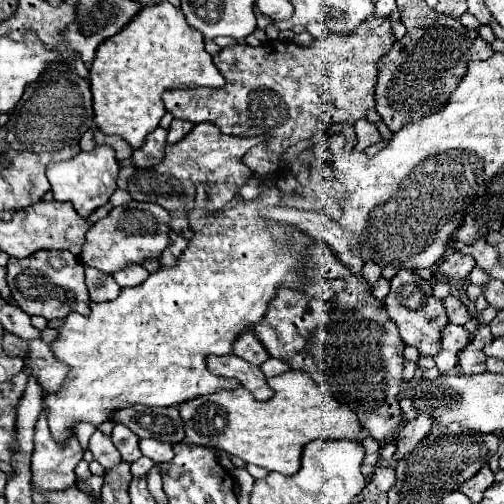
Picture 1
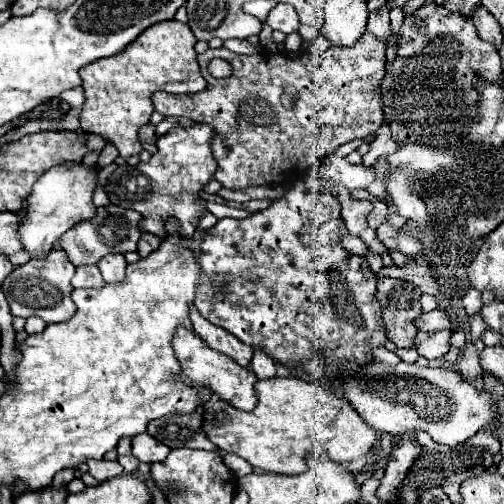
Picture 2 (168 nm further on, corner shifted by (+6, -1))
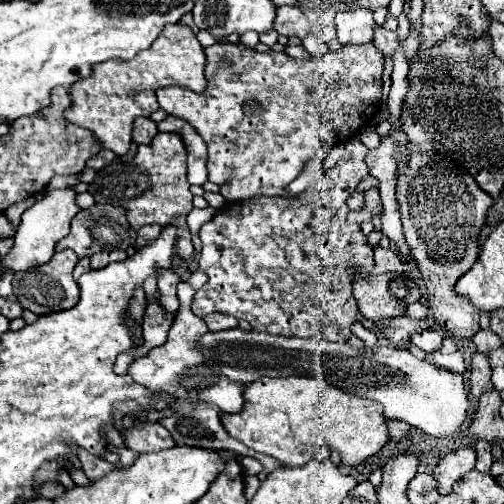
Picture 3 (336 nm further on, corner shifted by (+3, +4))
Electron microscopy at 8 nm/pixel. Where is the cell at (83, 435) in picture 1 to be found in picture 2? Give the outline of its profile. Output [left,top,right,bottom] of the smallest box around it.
[53,469,75,489]

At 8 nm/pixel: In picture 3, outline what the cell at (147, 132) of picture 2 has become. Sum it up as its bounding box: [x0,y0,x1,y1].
[132,117,158,145]

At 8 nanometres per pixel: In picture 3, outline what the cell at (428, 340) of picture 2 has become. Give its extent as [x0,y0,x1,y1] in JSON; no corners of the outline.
[410,329,442,353]

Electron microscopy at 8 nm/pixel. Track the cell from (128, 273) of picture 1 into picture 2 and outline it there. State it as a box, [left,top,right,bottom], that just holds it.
[97,254,127,283]

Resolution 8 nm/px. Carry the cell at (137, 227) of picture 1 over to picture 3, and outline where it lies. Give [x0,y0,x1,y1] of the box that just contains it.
[56,205,136,259]

